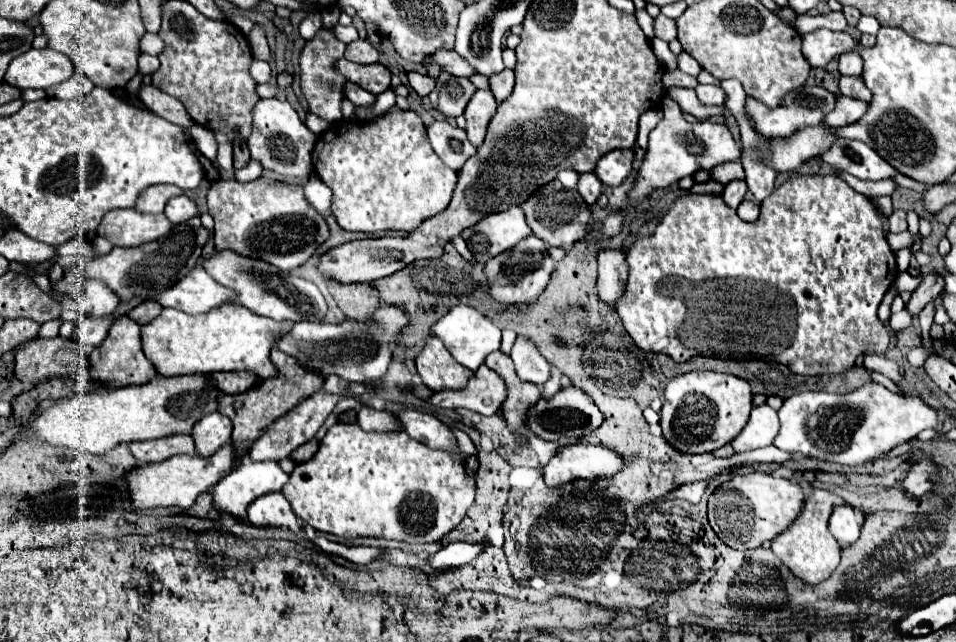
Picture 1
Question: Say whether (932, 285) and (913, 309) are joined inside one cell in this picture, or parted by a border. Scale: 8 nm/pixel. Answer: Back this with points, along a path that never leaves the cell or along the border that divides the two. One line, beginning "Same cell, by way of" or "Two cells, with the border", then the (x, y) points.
Same cell, by way of (921, 295)

